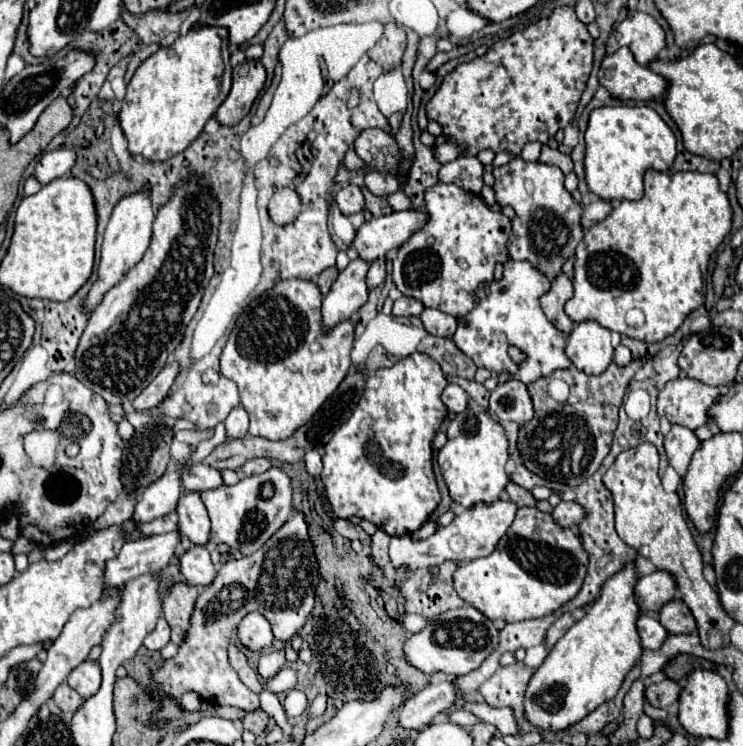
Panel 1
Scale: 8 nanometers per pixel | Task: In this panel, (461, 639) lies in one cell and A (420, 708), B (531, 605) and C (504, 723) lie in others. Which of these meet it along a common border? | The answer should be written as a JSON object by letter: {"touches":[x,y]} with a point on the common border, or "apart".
{"A":{"touches":[443,672]},"B":{"touches":[479,611]},"C":"apart"}

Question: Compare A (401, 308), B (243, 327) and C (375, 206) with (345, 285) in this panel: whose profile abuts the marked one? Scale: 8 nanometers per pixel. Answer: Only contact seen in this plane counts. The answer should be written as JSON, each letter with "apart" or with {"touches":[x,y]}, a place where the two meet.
{"A":"apart","B":{"touches":[320,322]},"C":"apart"}

